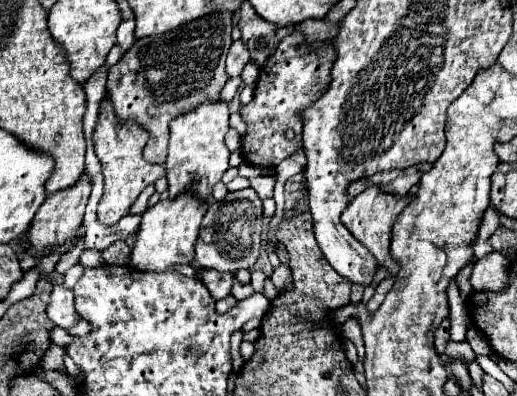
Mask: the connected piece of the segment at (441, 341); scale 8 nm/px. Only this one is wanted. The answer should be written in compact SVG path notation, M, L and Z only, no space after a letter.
M449 318L445 319L440 327L438 327L435 330L435 333L433 333L434 336L434 345L435 348L437 350L437 352L440 355L444 355L445 354L445 347L446 347L446 343L447 341L450 339L450 324L449 324Z

